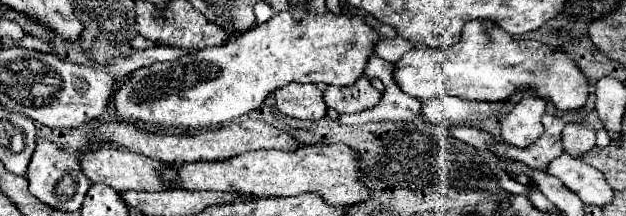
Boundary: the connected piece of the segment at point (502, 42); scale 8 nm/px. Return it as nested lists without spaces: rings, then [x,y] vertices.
[[[473,19],[465,23],[461,41],[455,43],[453,47],[447,49],[411,49],[405,53],[395,63],[395,73],[393,73],[395,83],[401,87],[403,93],[415,97],[415,99],[427,99],[435,95],[457,95],[463,99],[473,99],[473,101],[505,101],[509,99],[517,89],[523,87],[535,87],[535,93],[543,99],[551,99],[551,103],[561,109],[561,111],[571,111],[571,109],[581,109],[587,101],[587,79],[579,71],[579,67],[563,53],[557,49],[551,49],[539,41],[531,39],[515,39],[507,31],[501,31],[495,23],[483,21],[483,19]]]

